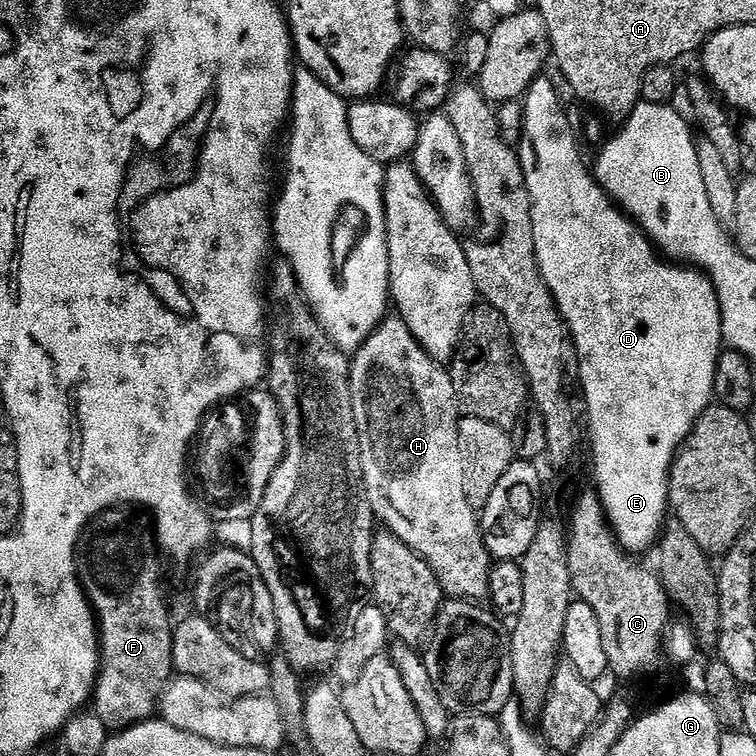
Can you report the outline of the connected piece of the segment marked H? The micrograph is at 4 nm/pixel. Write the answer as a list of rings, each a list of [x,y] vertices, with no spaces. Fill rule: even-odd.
[[[399,314],[389,315],[379,324],[366,338],[366,342],[351,357],[350,360],[350,393],[352,392],[352,416],[356,419],[356,436],[360,439],[360,468],[364,471],[364,488],[368,491],[368,504],[373,517],[385,529],[392,531],[399,540],[406,542],[410,550],[419,554],[425,562],[434,570],[434,574],[440,579],[440,584],[444,587],[445,593],[452,598],[465,598],[469,596],[472,600],[485,599],[488,596],[488,579],[492,573],[493,558],[488,552],[488,546],[484,541],[484,530],[481,517],[472,509],[472,504],[468,501],[468,468],[464,465],[464,448],[460,435],[460,421],[462,411],[456,405],[458,400],[458,388],[454,385],[454,377],[441,361],[435,360],[429,352],[424,349],[410,332],[410,326]]]

